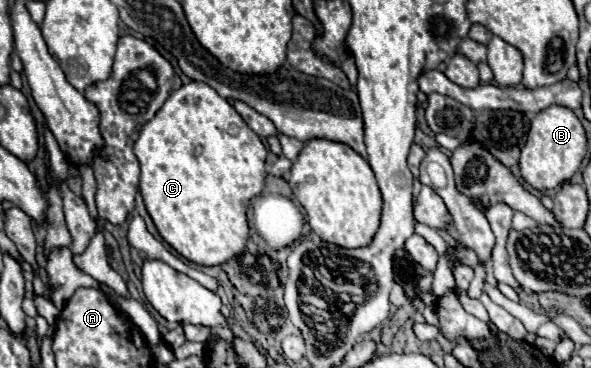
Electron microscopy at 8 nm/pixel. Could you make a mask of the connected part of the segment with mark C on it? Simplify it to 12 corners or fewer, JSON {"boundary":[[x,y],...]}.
{"boundary":[[194,80],[134,144],[140,192],[178,254],[248,240],[268,150]]}

